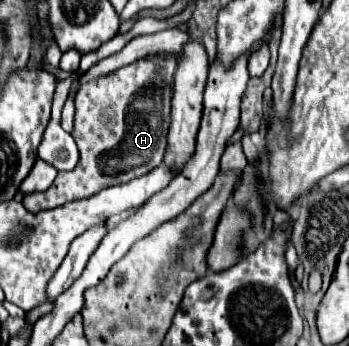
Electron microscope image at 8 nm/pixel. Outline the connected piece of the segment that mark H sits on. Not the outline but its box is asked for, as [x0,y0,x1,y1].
[23,58,175,213]

